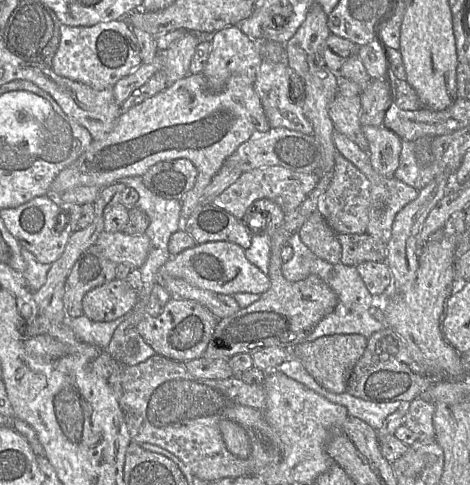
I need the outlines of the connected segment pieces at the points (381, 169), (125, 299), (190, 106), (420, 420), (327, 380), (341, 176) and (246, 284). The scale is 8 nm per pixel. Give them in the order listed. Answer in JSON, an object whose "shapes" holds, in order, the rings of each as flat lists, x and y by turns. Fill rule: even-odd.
{"shapes":[[[362,126,368,142,368,155,374,170,384,176,393,177,399,165,402,139,385,126]],[[116,278,84,295,83,314,94,322,116,320,134,309,138,295,125,280]],[[189,73,186,77,169,85,155,96,144,100,126,112,122,112,110,133,102,139,92,141,76,161,56,176,47,195,57,198,66,191,81,186,97,186,102,189,126,177,141,177,158,162,184,158,195,165,198,176,193,188,181,200,181,217,183,221,201,204,204,204,204,190,226,159,255,132,267,132,270,128,271,126,266,118,260,98,255,91,254,84,248,83,241,76,231,76,221,91,212,92,207,87,203,73]],[[417,398,409,403,403,425,416,434,417,441,433,443,436,441,433,425,434,412,434,403]],[[358,334,326,336,298,344,293,348,293,355,322,387,340,394,346,392,350,373,363,355,367,341,367,338]],[[336,151,333,178,318,200,317,211,336,234,365,234,368,225,369,196,367,178]],[[226,241,196,244,167,260,158,270,158,278,180,278,201,289,225,295,236,293,263,294,270,288,270,279,249,262,245,250,236,243]]]}

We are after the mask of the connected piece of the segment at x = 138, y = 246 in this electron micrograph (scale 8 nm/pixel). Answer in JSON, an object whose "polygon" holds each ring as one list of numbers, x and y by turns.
{"polygon":[[103,231,98,237,96,245,113,263,128,263,134,269,140,269,148,257,151,242,145,233,128,235,123,232]]}

